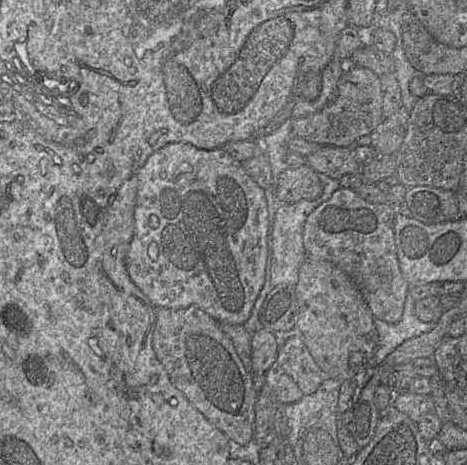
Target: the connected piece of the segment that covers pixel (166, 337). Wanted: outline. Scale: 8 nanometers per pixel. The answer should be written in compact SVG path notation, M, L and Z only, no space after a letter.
M193 305L180 309L157 308L152 346L172 384L209 422L240 446L253 438L258 388L254 383L254 375L245 369L231 339L221 329L220 322Z

